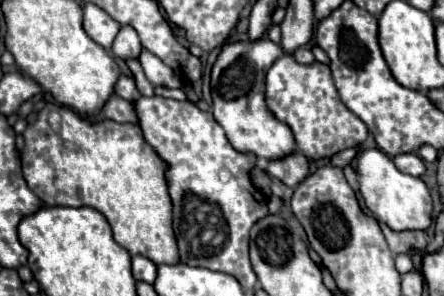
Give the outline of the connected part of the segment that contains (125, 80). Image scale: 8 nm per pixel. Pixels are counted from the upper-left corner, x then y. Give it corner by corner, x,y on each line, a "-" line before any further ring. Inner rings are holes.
119,75
119,79
117,79
117,83
115,83
115,93
119,95
119,97
123,97
123,99
127,99
127,101
135,101
137,97
139,97
139,91
137,91
137,87
135,87
135,81
131,79
131,77
127,77
127,75

